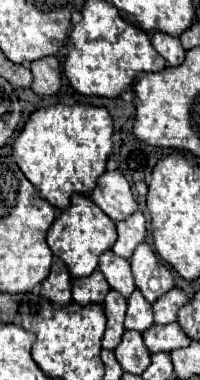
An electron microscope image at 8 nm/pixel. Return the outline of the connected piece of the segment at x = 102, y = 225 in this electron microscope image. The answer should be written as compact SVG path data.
M79 193L71 197L71 205L61 211L61 215L53 221L51 229L47 231L47 243L51 251L69 267L71 277L91 275L97 267L99 255L111 249L115 239L117 239L115 221L103 215L103 211L87 195L79 195Z

